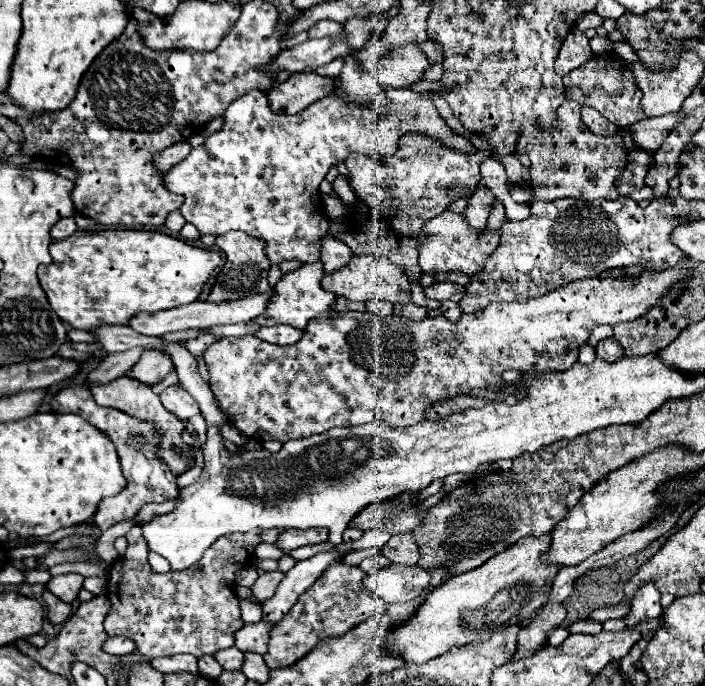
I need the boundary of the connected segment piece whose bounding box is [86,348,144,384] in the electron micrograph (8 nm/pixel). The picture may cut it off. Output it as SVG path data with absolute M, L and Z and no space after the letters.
M132 348L128 352L118 352L118 354L108 354L86 378L86 384L110 384L112 380L126 376L126 372L138 362L142 348Z

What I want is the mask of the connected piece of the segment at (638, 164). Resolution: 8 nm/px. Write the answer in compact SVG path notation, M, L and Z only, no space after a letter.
M642 150L632 152L628 156L628 164L616 182L616 190L620 196L628 196L632 190L640 190L644 186L644 176L650 168L650 160L652 160L650 154L642 152Z

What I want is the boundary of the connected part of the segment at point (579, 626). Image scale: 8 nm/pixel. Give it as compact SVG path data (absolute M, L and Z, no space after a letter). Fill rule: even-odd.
M578 620L568 630L570 630L570 634L600 634L602 624L596 620Z

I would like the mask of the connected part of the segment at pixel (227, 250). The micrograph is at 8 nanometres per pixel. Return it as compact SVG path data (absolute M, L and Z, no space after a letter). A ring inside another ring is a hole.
M228 232L216 238L216 246L226 254L226 264L222 266L216 284L212 286L212 292L208 294L208 302L224 302L224 300L238 300L252 294L268 292L268 272L270 272L270 260L264 252L266 244L258 238L250 238L244 232Z

